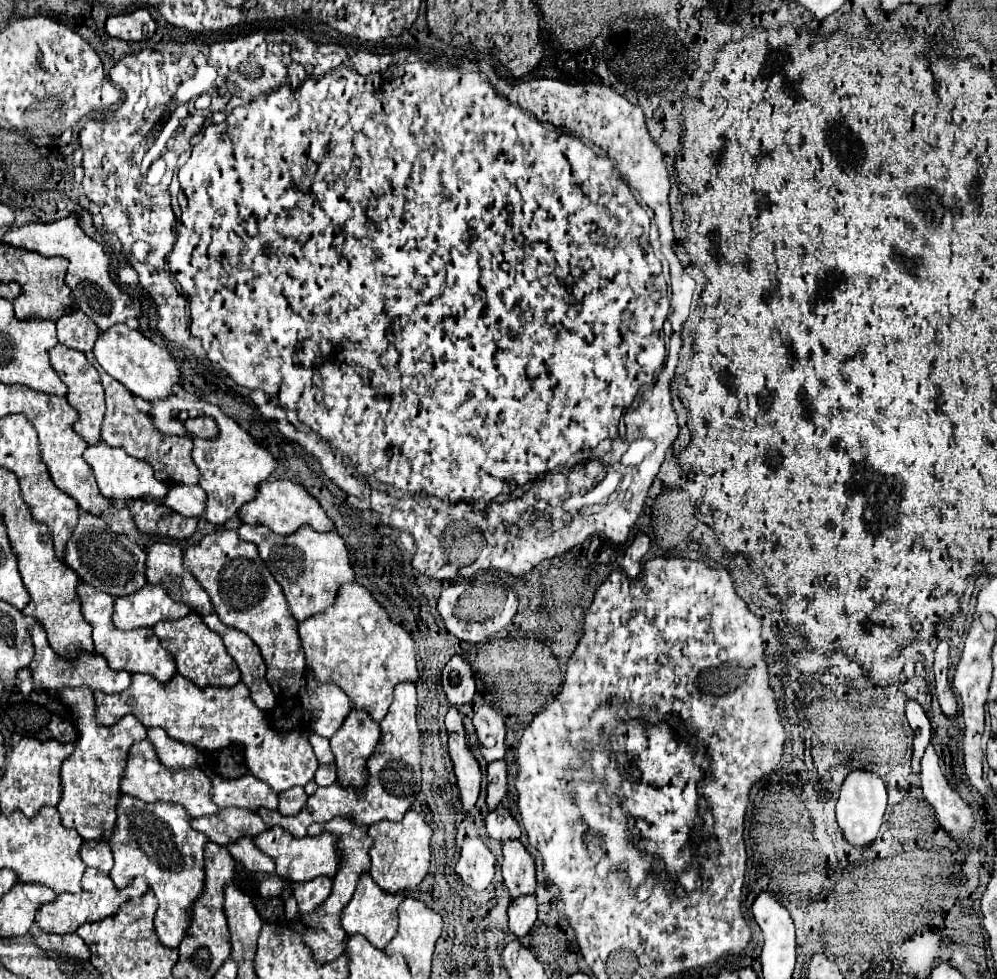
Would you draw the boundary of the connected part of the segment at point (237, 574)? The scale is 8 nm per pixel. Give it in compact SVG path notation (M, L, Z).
M217 531L205 535L199 545L187 547L185 563L209 593L219 619L225 625L247 633L257 643L267 665L267 681L277 699L295 697L305 669L305 653L297 621L287 607L283 589L259 557L257 545L239 539L237 531Z

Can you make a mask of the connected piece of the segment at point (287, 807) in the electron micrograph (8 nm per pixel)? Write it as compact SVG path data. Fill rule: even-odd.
M291 787L283 793L279 793L279 813L281 815L293 817L305 807L305 803L307 803L307 799L305 799L303 787Z

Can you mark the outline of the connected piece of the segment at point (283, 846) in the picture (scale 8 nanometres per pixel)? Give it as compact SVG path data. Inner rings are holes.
M275 827L275 829L265 831L263 835L257 835L253 841L255 841L255 845L263 853L267 853L269 857L273 857L279 877L283 877L287 881L293 881L293 883L311 881L311 879L315 879L319 875L325 875L325 877L333 879L335 873L337 873L339 861L341 861L341 857L339 857L339 837L335 837L329 831L323 831L317 837L309 837L307 835L307 837L297 839L291 833L287 833L285 829Z

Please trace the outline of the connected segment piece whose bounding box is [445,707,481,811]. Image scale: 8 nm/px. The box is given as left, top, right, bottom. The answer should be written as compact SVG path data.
M451 707L445 717L445 727L449 731L449 753L455 765L455 775L459 783L461 803L465 811L471 811L477 803L479 789L481 789L481 769L471 751L471 745L465 737L463 729L463 715L459 709Z

